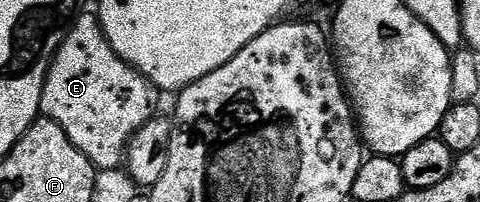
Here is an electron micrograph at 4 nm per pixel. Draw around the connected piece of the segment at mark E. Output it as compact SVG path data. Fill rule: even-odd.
M97 16L77 21L70 39L57 50L51 68L47 71L39 110L46 119L57 122L57 126L61 126L65 134L69 134L69 142L73 142L73 146L77 146L77 150L81 150L81 154L85 154L85 158L89 158L96 169L118 169L124 163L127 146L137 130L141 130L145 122L155 119L160 111L159 96L161 97L160 89L137 69L126 64L113 50Z

